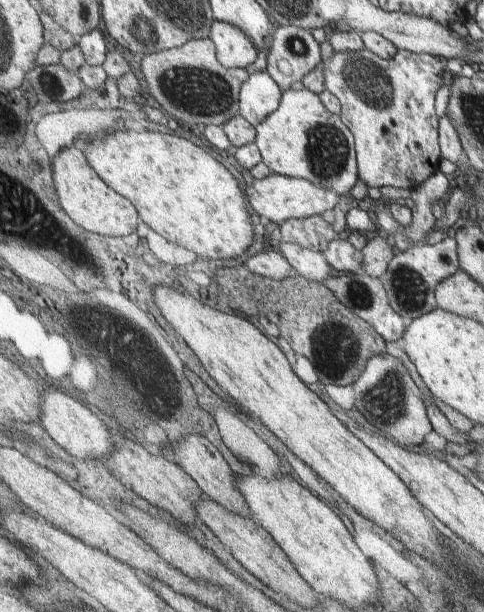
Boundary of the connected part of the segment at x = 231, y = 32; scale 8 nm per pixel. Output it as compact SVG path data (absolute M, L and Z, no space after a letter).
M215 20L211 26L211 38L216 42L220 62L229 69L246 68L258 60L260 48L247 37L240 26Z

